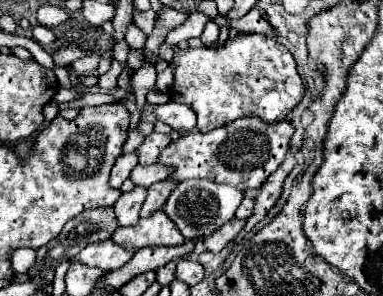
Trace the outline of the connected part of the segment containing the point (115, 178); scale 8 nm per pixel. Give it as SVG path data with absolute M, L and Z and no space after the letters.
M136 152L122 154L122 158L118 158L118 162L114 164L114 170L110 172L110 184L114 188L120 188L122 182L130 178L130 172L134 170L134 166L138 166L138 154Z

